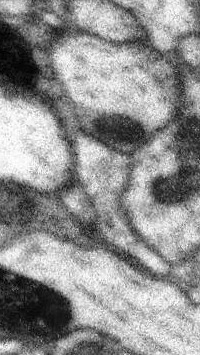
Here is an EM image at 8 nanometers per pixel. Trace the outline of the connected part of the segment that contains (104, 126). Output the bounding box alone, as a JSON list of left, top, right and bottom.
[48,29,184,155]

